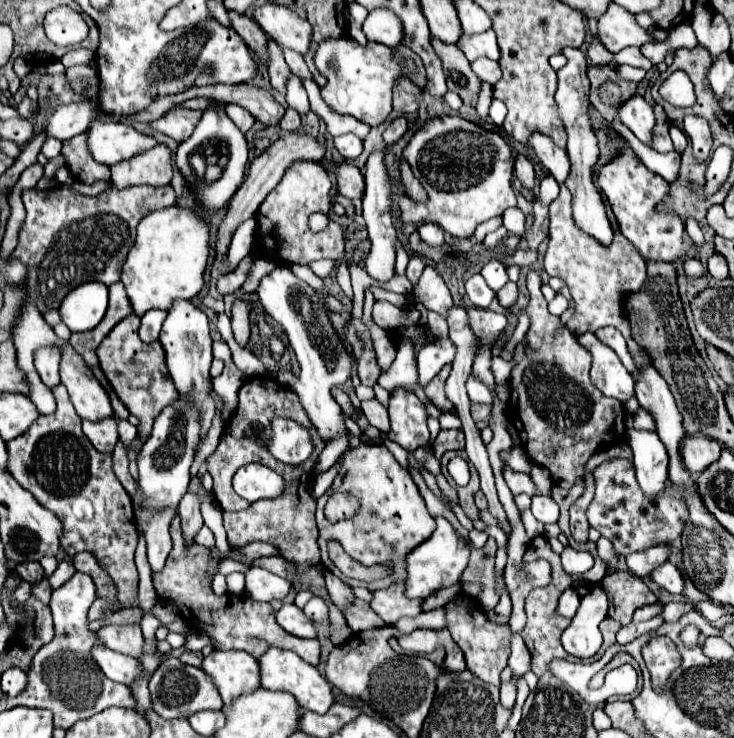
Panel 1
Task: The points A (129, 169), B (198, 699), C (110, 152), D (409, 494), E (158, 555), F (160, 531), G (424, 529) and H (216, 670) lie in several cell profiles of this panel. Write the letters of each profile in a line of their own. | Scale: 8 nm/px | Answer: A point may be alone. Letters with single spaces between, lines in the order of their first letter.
A
B
C
D G
E F
H

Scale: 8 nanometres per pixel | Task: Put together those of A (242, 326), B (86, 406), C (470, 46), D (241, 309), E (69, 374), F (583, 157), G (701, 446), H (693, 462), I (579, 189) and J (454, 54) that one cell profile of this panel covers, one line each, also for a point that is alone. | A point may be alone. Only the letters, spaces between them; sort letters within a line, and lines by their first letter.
A D
B E
C
F I
G H
J

